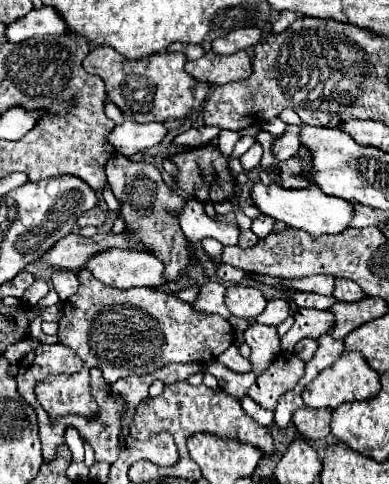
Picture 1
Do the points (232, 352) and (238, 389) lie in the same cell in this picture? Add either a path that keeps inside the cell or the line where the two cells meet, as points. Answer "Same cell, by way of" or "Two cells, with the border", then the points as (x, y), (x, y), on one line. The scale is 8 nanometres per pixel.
Two cells, with the border (218, 360), (223, 365), (225, 365), (227, 369), (231, 369), (231, 371), (236, 371), (237, 373), (248, 373), (252, 370)

